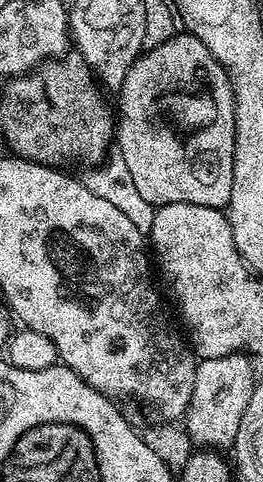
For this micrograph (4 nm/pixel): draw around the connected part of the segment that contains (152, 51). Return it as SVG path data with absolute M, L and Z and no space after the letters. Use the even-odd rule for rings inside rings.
M188 31L178 32L159 46L146 48L126 73L119 90L121 98L115 105L115 145L123 155L127 168L131 171L132 182L143 199L154 207L171 203L191 203L212 209L224 210L231 199L231 179L233 178L233 152L235 151L235 111L233 110L233 87L224 67L207 51L199 38Z

